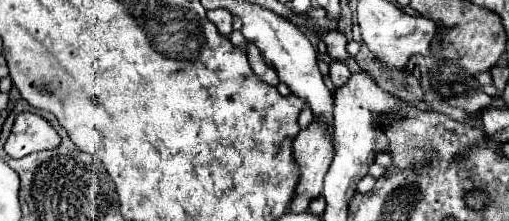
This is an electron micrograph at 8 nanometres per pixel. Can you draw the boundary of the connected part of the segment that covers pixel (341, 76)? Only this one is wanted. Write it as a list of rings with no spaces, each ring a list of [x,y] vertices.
[[[337,61],[331,63],[331,81],[335,83],[335,87],[345,85],[349,81],[349,77],[351,77],[351,73],[345,63],[337,63]]]

